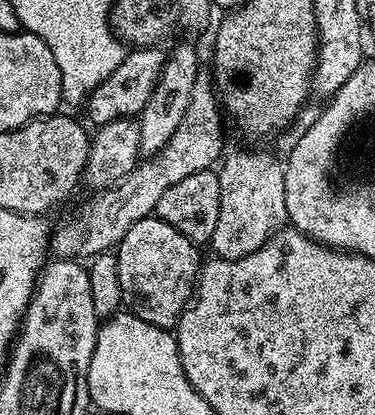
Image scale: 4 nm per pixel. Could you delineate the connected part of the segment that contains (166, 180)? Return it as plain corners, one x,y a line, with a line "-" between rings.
198,71
197,81
191,90
191,102
187,102
187,114
183,114
183,122
179,122
175,134
171,134
171,142
167,142
167,146
163,146
163,150
156,156
138,163
131,174
127,174
127,178
120,180
116,186
98,191
94,195
97,197
73,220
58,228
56,225
50,235
50,251
56,259
80,261
116,249
123,234
127,234
135,222
156,213
159,198
163,198
163,190
175,186
175,182
183,182
183,178
191,174
212,169
213,163
216,165
223,156
221,116
223,109
210,73

